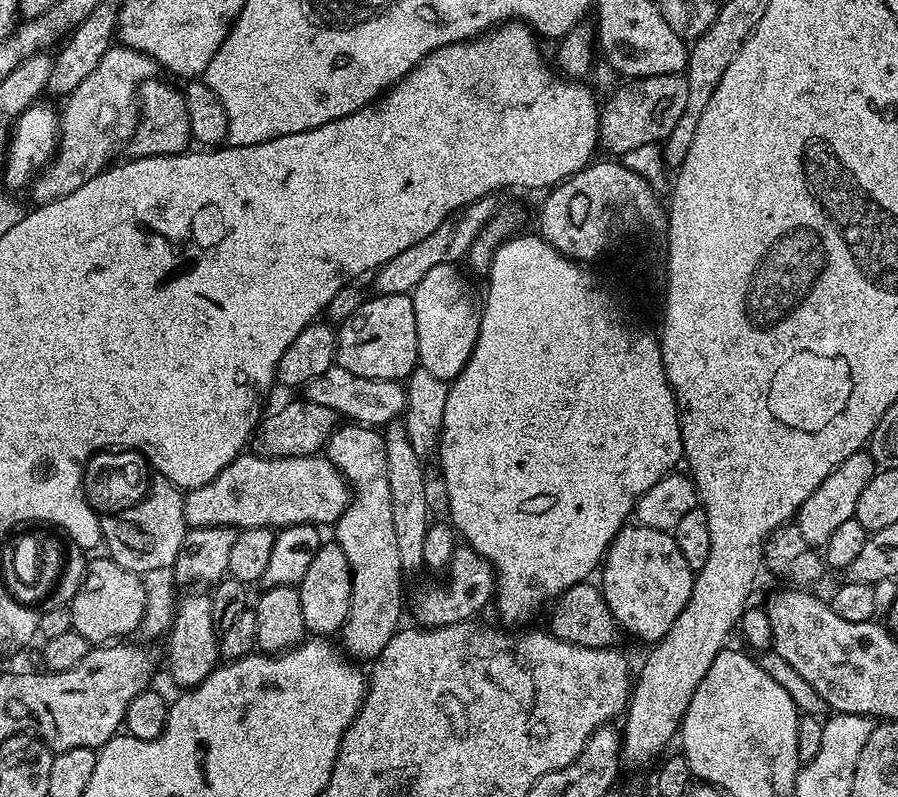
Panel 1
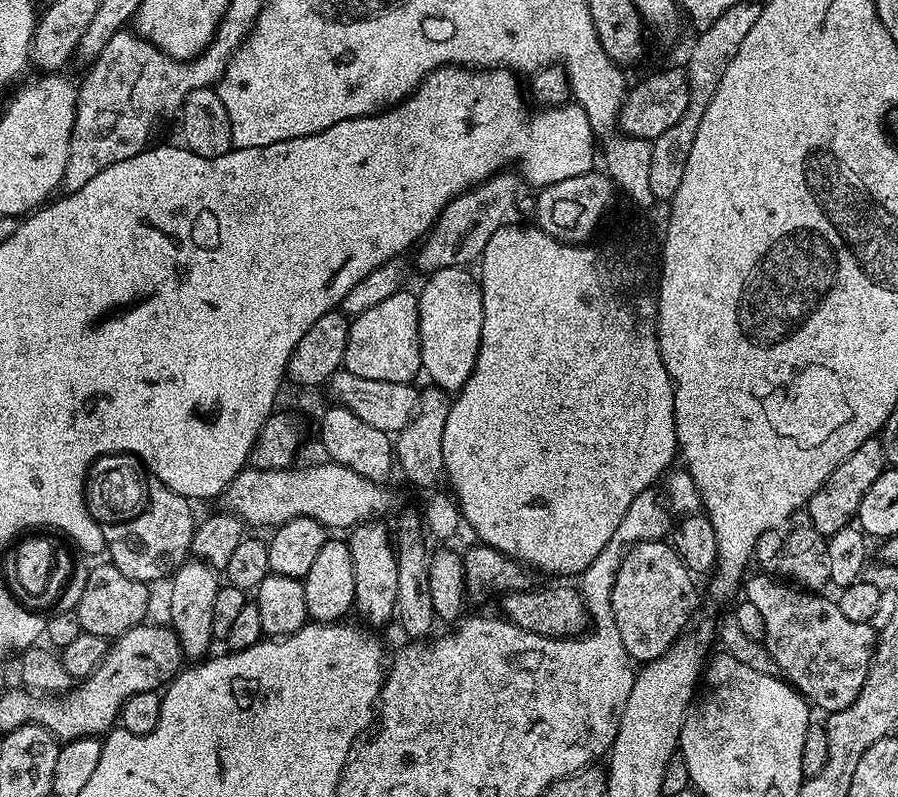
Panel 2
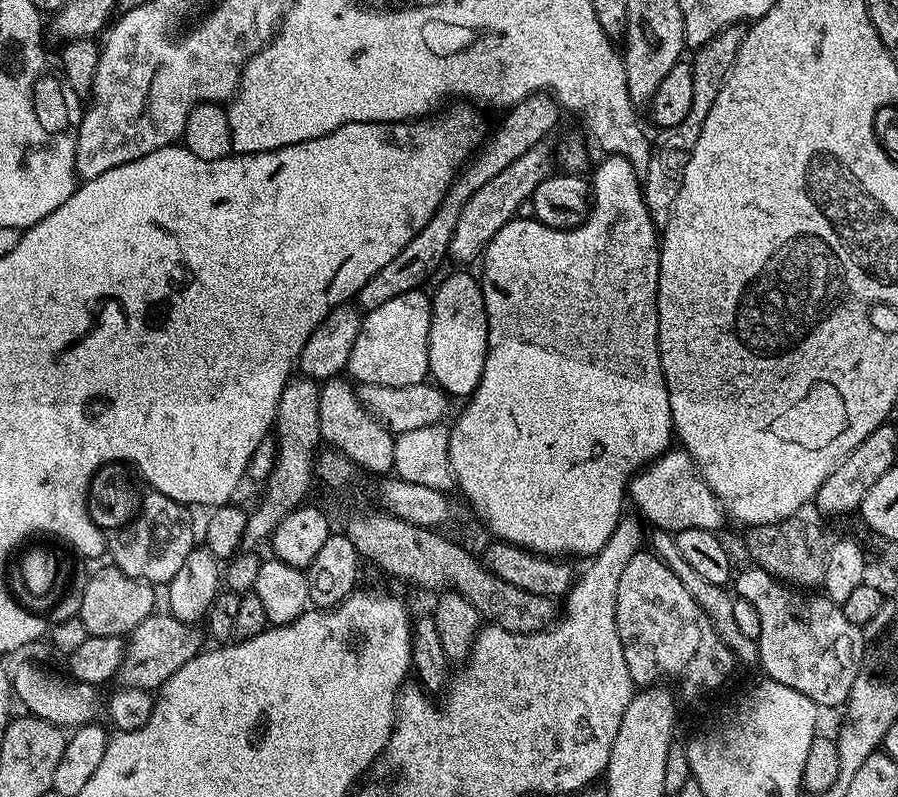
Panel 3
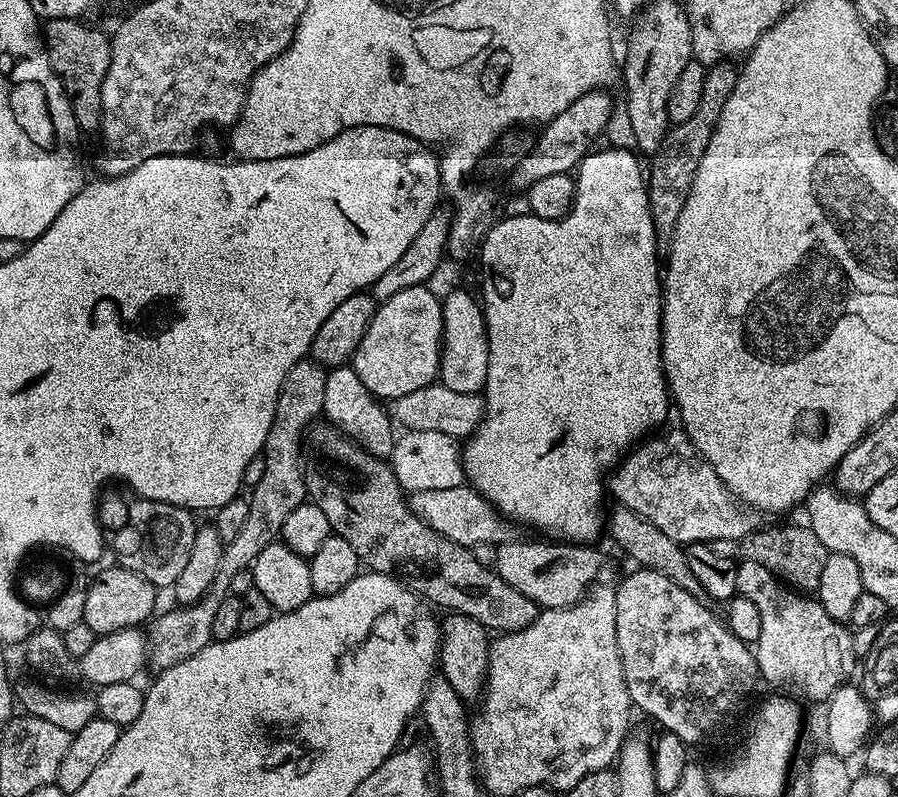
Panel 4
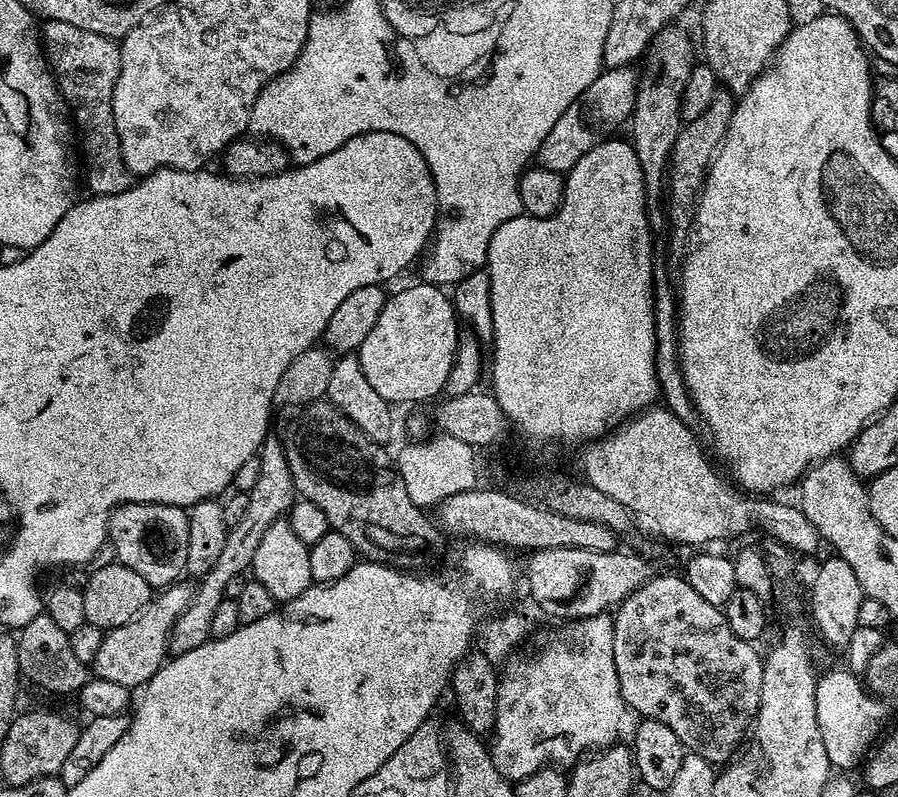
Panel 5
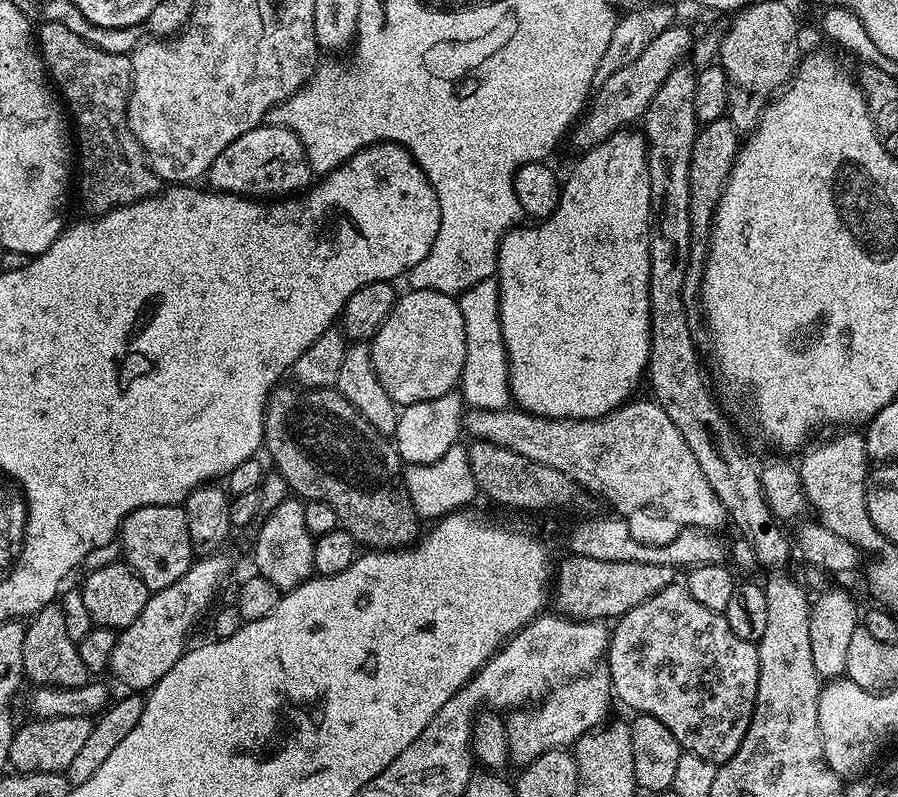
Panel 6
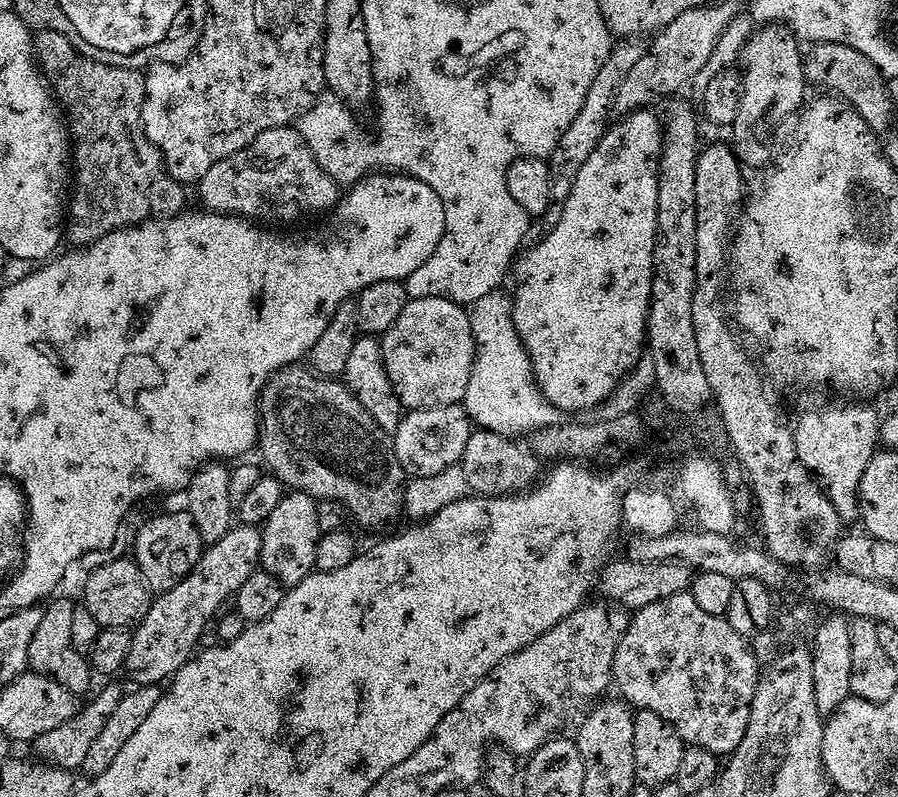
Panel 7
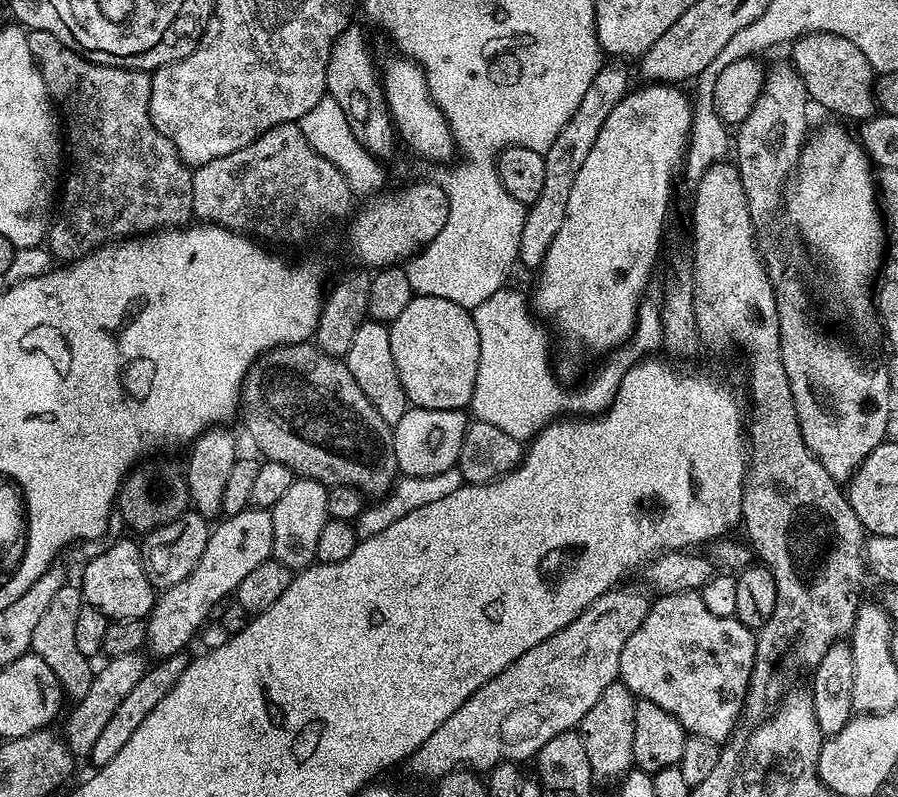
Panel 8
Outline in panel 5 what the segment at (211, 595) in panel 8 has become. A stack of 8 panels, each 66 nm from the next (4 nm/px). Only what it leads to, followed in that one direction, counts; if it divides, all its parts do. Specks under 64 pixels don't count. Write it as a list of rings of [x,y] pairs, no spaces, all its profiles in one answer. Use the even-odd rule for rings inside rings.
[[[177,582],[168,585],[159,594],[153,595],[146,607],[142,609],[126,626],[109,628],[102,638],[102,647],[90,666],[95,679],[106,682],[118,682],[130,690],[143,689],[157,670],[164,665],[170,652],[172,629],[178,618],[192,605],[193,585]]]

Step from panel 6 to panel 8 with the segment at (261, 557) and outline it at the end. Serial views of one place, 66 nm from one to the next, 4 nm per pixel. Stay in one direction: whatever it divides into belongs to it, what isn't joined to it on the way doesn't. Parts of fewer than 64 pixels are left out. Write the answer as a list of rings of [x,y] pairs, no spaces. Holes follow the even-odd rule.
[[[303,478],[293,479],[290,490],[286,490],[286,494],[282,494],[282,499],[270,510],[274,526],[271,559],[293,570],[312,567],[316,560],[318,537],[322,534],[322,526],[326,526],[330,519],[328,493],[329,489],[318,482]]]

